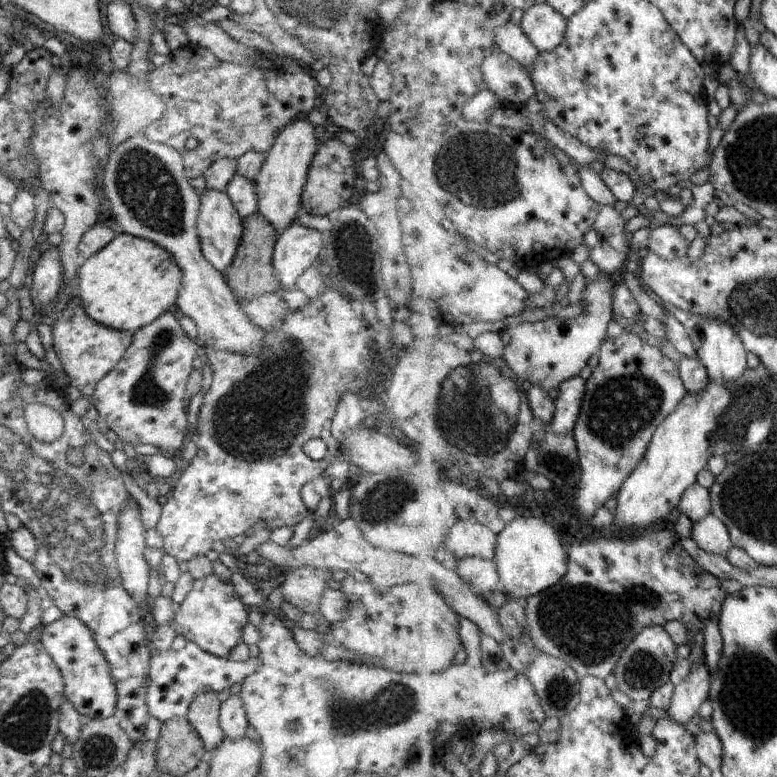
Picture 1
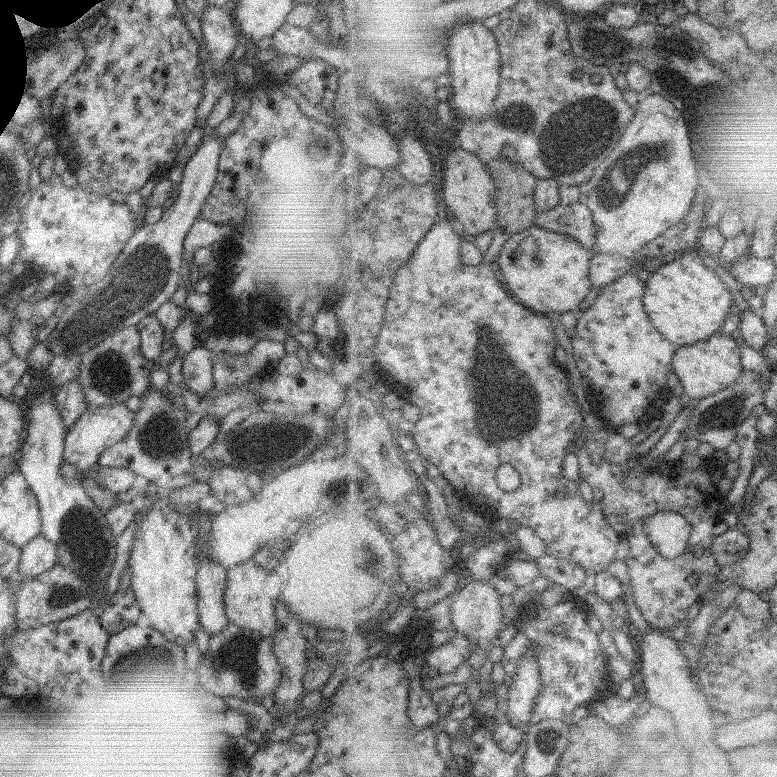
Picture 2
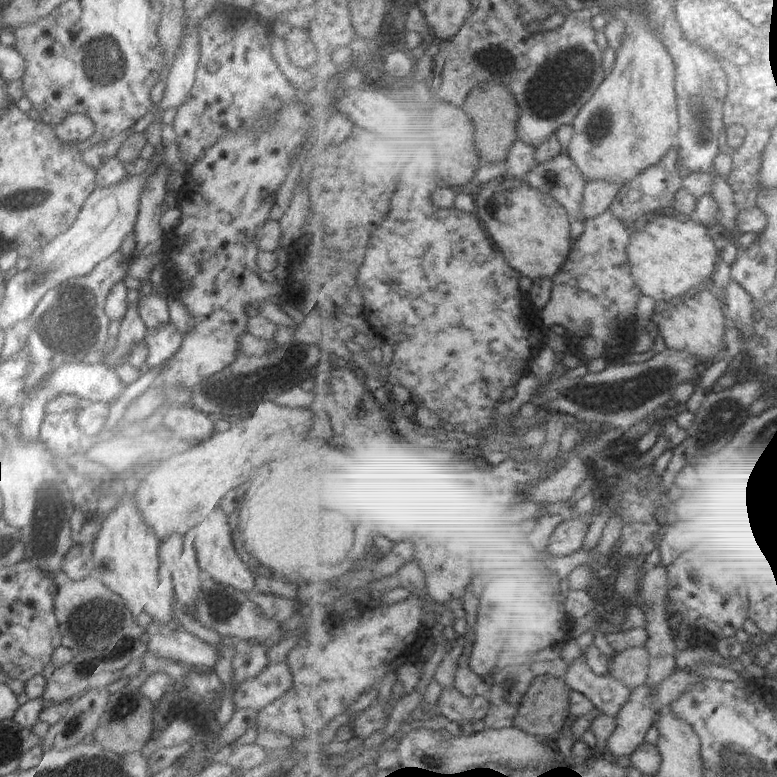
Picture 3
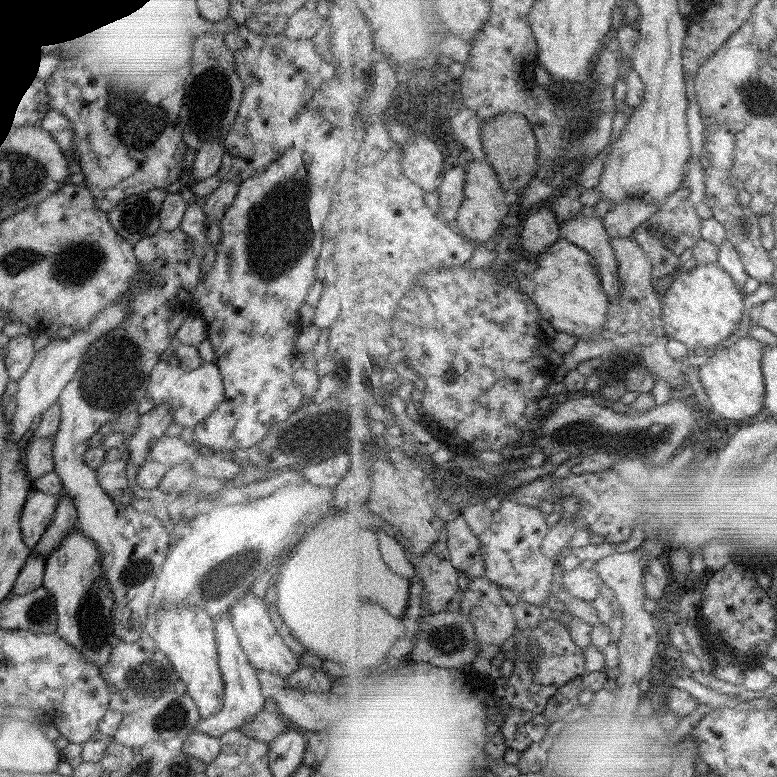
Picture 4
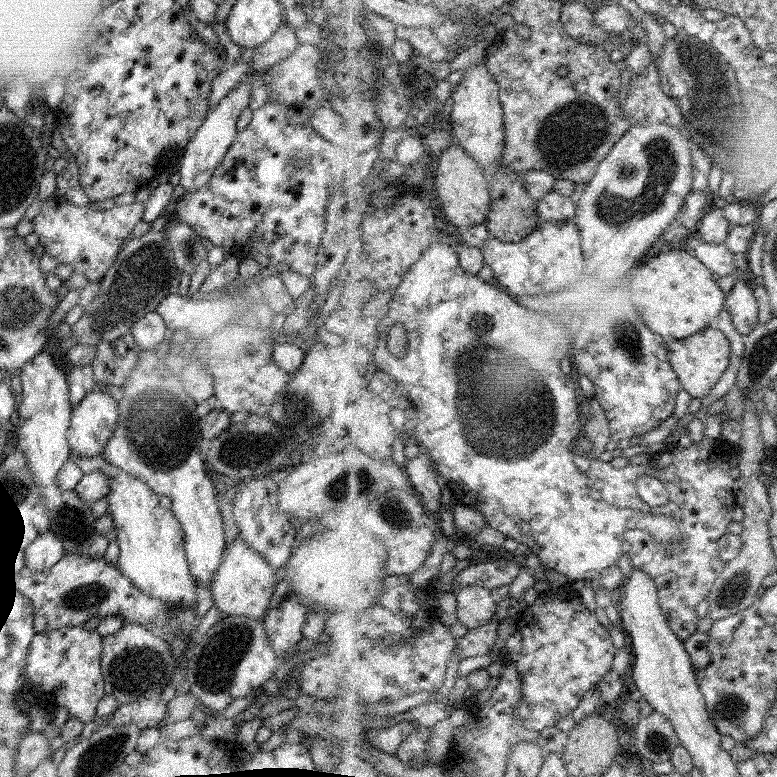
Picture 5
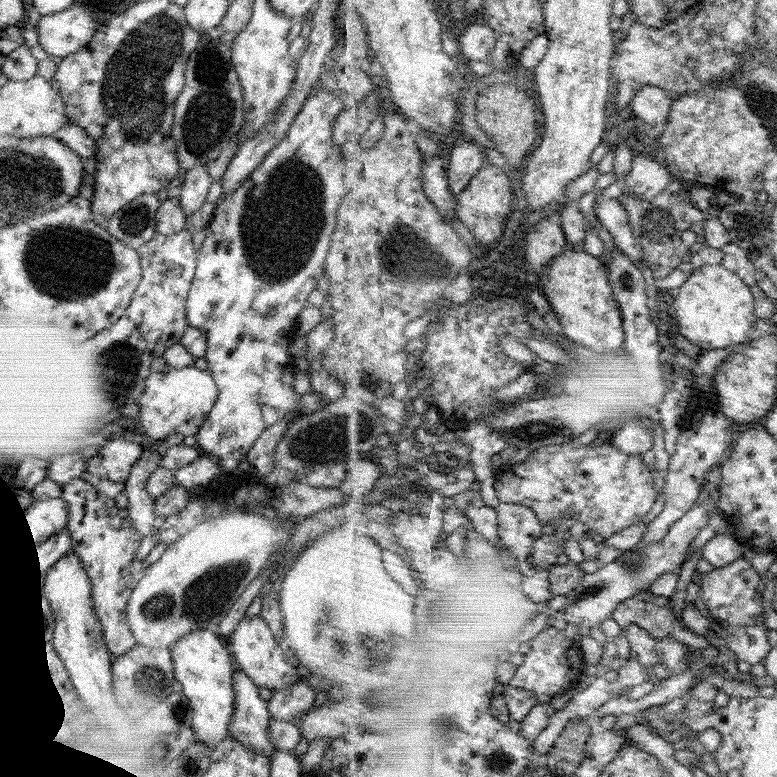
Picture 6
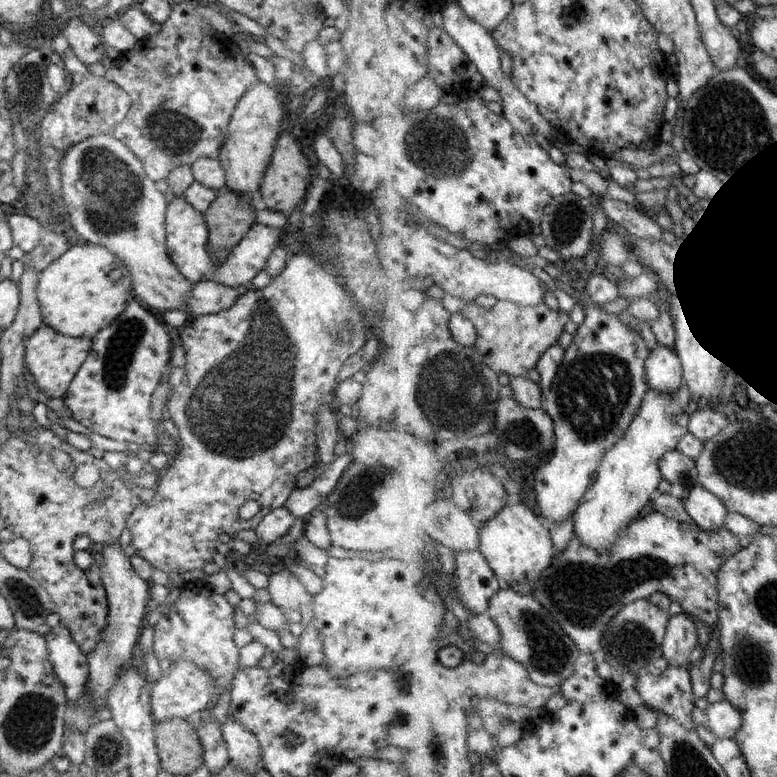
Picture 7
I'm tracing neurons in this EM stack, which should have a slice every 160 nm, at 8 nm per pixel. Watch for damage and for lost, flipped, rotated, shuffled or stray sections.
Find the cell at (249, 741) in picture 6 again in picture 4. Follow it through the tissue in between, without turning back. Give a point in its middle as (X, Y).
(243, 697)

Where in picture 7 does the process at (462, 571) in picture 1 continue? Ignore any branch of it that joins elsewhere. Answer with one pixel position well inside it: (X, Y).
(475, 582)

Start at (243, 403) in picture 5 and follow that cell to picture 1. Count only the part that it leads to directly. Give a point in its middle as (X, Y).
(548, 353)

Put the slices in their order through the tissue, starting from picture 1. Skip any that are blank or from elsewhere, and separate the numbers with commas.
1, 7, 5, 2, 3, 4, 6

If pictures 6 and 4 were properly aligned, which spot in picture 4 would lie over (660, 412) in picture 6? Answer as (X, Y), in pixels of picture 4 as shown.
(658, 418)

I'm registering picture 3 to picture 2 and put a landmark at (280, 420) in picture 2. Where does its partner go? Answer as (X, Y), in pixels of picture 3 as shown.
(241, 375)

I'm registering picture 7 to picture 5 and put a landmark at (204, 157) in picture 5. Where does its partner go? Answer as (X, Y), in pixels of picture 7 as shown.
(532, 133)

